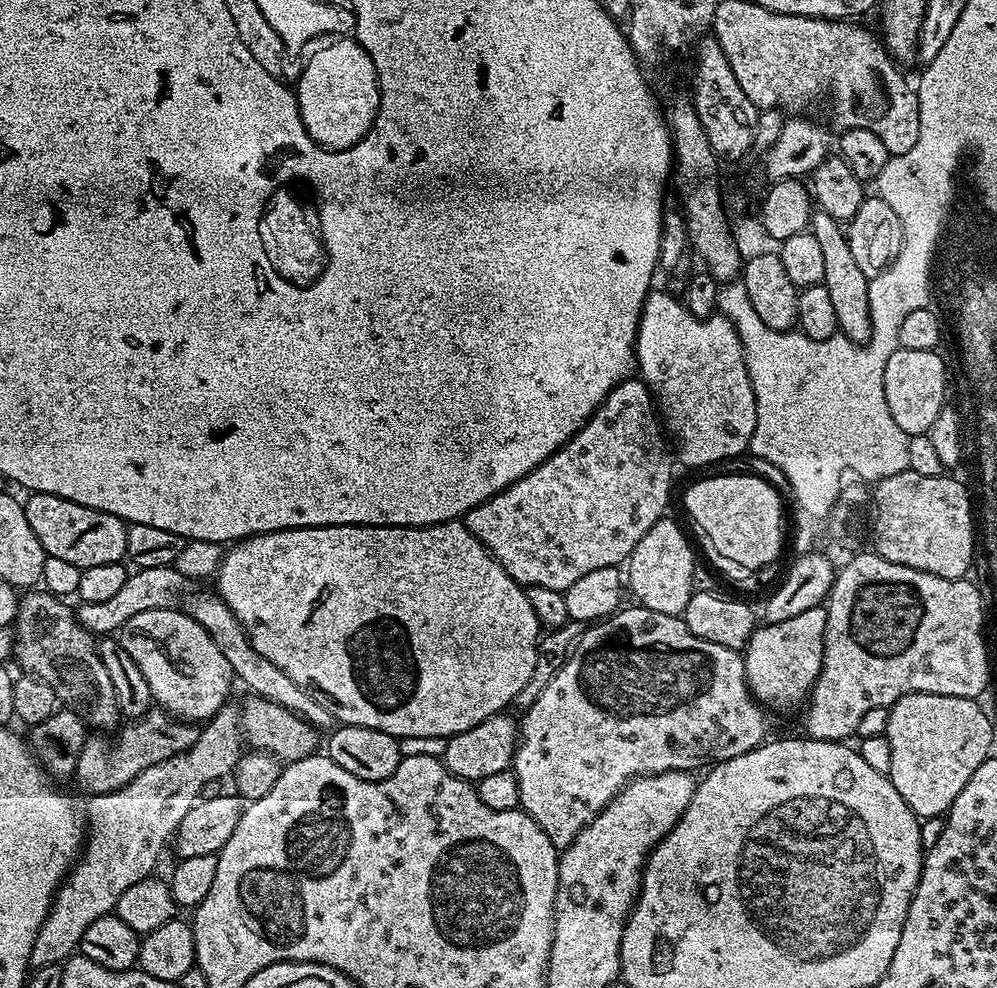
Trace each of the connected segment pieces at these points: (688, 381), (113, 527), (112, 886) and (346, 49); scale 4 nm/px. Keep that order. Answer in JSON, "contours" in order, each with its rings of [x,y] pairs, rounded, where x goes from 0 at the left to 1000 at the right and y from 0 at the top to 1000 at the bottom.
{"contours":[[[[661,294],[651,296],[638,335],[636,368],[641,384],[649,389],[660,410],[661,420],[669,436],[672,441],[674,436],[674,441],[678,444],[676,457],[681,469],[683,466],[690,474],[706,474],[709,470],[718,470],[721,466],[730,466],[733,462],[742,462],[751,456],[750,448],[756,439],[758,426],[756,391],[752,391],[744,346],[734,327],[725,318],[715,318],[707,324],[701,324],[672,297]]],[[[33,498],[23,507],[26,528],[34,536],[38,549],[42,549],[45,564],[62,565],[80,575],[106,573],[110,569],[121,570],[127,564],[126,536],[128,530],[106,516],[94,516],[90,512],[78,512],[58,500]]],[[[228,711],[223,714],[217,723],[213,725],[213,728],[208,730],[200,738],[199,744],[194,748],[193,754],[189,756],[188,761],[179,763],[178,765],[172,765],[171,767],[163,769],[162,771],[150,775],[146,779],[142,779],[142,783],[135,785],[124,798],[118,799],[116,802],[111,802],[105,806],[89,805],[88,809],[88,822],[86,818],[86,849],[82,855],[82,861],[75,874],[72,876],[67,887],[64,888],[64,894],[61,895],[60,900],[56,902],[56,907],[52,910],[52,919],[48,923],[46,933],[42,933],[42,941],[38,941],[38,949],[34,949],[34,962],[30,962],[30,977],[32,980],[41,980],[47,976],[60,976],[73,967],[80,959],[80,950],[82,945],[86,945],[86,937],[90,937],[90,933],[98,933],[98,929],[115,924],[116,914],[118,909],[122,909],[122,905],[126,905],[126,901],[130,901],[130,897],[134,897],[134,893],[142,893],[149,890],[153,886],[152,883],[156,879],[156,873],[160,870],[160,865],[164,862],[164,857],[170,857],[171,851],[177,845],[177,838],[183,832],[183,828],[187,828],[187,824],[191,824],[191,820],[196,818],[199,811],[202,809],[205,794],[213,794],[220,785],[225,787],[232,786],[235,775],[241,770],[243,764],[243,738],[241,736],[241,723],[242,718],[237,717],[233,711]]],[[[345,34],[325,44],[317,47],[322,49],[314,48],[308,54],[309,62],[301,73],[301,82],[295,85],[297,106],[311,140],[315,140],[317,146],[331,154],[342,154],[354,150],[364,140],[366,132],[372,130],[377,121],[377,113],[381,110],[381,80],[371,55],[367,55],[367,51],[352,35]]]]}

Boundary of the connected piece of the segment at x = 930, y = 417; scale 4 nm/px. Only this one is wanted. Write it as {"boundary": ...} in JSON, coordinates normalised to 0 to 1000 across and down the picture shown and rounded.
{"boundary":[[[899,352],[893,358],[893,366],[889,366],[887,376],[887,394],[889,395],[889,411],[893,411],[893,419],[897,419],[897,427],[905,431],[912,441],[926,441],[937,431],[937,423],[949,411],[947,396],[951,393],[951,377],[947,373],[947,364],[939,354],[909,354]]]}

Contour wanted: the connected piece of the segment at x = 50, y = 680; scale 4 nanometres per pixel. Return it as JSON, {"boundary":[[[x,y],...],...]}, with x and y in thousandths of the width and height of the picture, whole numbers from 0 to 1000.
{"boundary":[[[47,597],[25,598],[16,612],[14,639],[15,671],[20,671],[27,683],[46,690],[63,716],[76,721],[92,739],[115,738],[121,732],[118,702],[114,702],[114,690],[102,672],[97,645],[84,636],[68,609]]]}

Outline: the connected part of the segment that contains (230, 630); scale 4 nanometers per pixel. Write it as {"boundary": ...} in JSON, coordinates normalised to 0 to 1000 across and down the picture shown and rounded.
{"boundary":[[[190,598],[184,604],[183,618],[191,626],[198,628],[203,634],[203,638],[207,638],[207,642],[211,642],[211,646],[215,646],[215,650],[219,654],[219,658],[223,658],[227,670],[231,670],[234,685],[240,691],[242,688],[250,696],[250,701],[287,715],[287,719],[297,721],[314,737],[318,739],[332,738],[335,726],[327,719],[327,715],[320,713],[310,700],[303,698],[303,694],[292,689],[288,682],[283,682],[283,678],[279,678],[279,674],[275,674],[275,670],[271,670],[263,662],[259,662],[259,658],[255,658],[247,638],[239,630],[239,626],[233,620],[231,613],[227,613],[227,609],[219,601],[211,601]]]}

